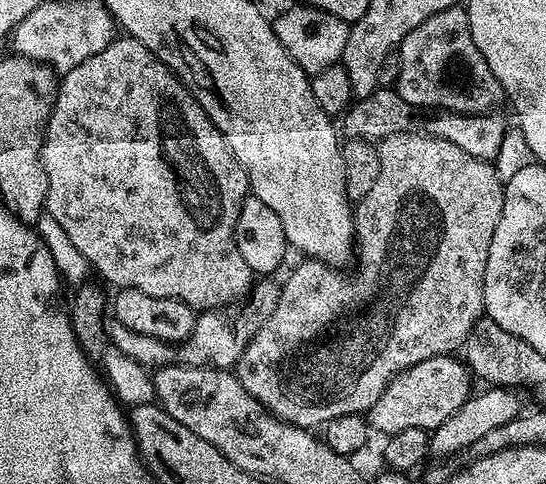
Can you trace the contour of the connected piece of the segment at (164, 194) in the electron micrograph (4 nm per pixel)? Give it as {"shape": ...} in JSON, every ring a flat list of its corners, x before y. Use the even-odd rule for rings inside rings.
{"shape":[[117,37,103,53,95,53,95,57,87,57,75,69,64,72,57,88,57,99,53,103,53,111,49,114,49,122,45,125,45,145,41,148,41,163,47,173,49,188,45,198,45,211,63,229,71,242,94,268,101,270,103,278,114,283,114,288,130,287,143,293,151,293,151,297,171,297,178,299,196,309,198,312,212,312,214,309,225,309,228,303,236,299,244,300,250,294,255,283,255,276,243,261,243,253,239,253,233,234,239,221,239,209,245,200,250,198,249,178,241,163,231,153,227,141,221,136,221,130,213,124,211,117,199,106,193,92,170,71,168,65,150,53,147,45,128,37]]}

